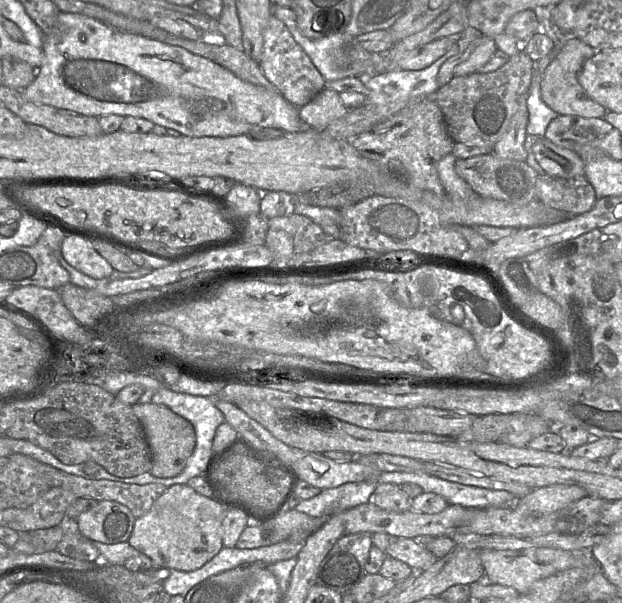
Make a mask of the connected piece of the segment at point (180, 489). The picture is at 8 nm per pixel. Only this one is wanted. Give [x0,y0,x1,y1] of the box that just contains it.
[128,484,226,571]

